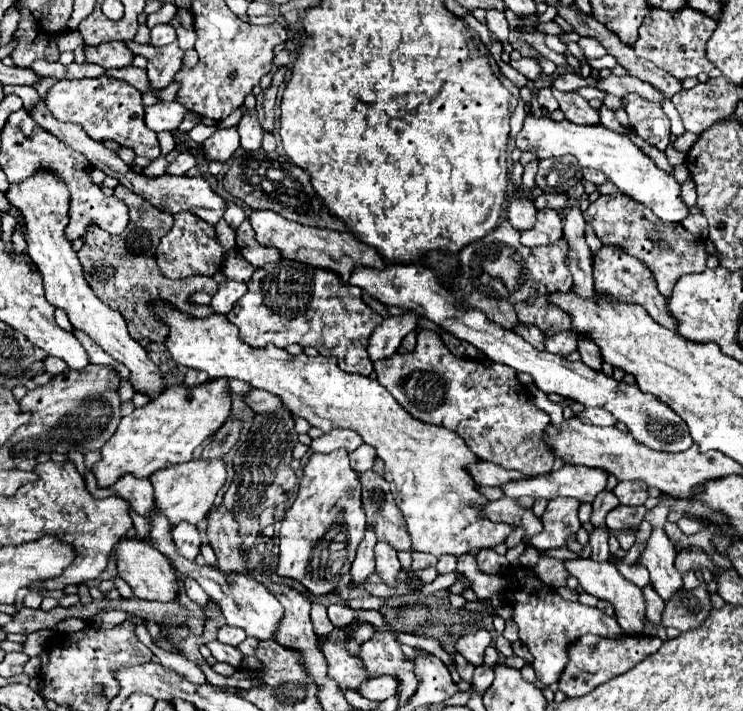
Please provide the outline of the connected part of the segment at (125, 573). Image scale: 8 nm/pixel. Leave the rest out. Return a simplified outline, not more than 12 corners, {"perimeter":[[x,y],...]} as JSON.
{"perimeter":[[148,542],[116,546],[118,576],[140,600],[174,602],[178,574]]}

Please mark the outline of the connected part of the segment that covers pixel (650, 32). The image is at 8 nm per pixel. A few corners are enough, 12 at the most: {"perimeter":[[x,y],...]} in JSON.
{"perimeter":[[650,8],[632,50],[678,80],[710,72],[714,18]]}

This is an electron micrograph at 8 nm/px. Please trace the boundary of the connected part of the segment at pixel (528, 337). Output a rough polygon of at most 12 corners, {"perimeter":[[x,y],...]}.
{"perimeter":[[518,326],[518,334],[536,350],[546,350],[546,334],[536,326]]}

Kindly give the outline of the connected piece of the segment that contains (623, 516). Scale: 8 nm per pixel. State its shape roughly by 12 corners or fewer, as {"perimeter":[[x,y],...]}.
{"perimeter":[[618,506],[608,512],[612,532],[634,528],[646,514],[644,506]]}

